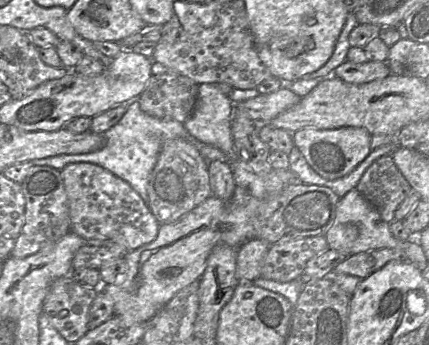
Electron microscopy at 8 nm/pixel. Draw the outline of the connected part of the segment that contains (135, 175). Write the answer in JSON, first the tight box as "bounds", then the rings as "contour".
{"bounds":[31,98,230,205],"contour":[[[138,98],[127,104],[125,114],[113,127],[103,133],[103,137],[103,147],[94,152],[85,154],[60,154],[31,161],[33,161],[34,166],[50,166],[58,170],[63,169],[71,163],[89,162],[97,164],[128,182],[147,205],[149,203],[147,192],[149,178],[166,141],[171,139],[184,139],[193,143],[208,163],[214,160],[230,162],[228,156],[223,151],[194,138],[183,123],[175,120],[162,120],[146,114],[141,110]]]}

